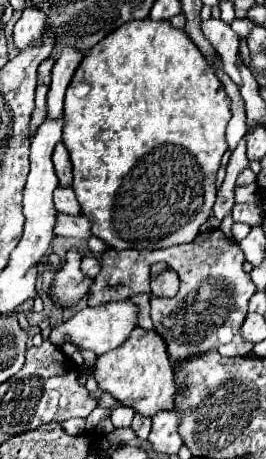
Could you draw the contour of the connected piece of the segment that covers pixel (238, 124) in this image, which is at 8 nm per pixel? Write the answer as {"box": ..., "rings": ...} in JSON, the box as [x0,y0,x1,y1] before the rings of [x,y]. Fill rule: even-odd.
{"box":[216,63,246,151],"rings":[[[222,63],[216,65],[216,75],[218,79],[222,81],[222,85],[226,87],[226,93],[232,97],[232,119],[228,123],[226,128],[226,143],[228,143],[228,149],[234,151],[236,145],[240,143],[240,139],[244,137],[246,133],[246,115],[244,115],[244,103],[240,99],[240,93],[238,93],[238,85],[232,83],[232,79],[224,73],[222,69]]]}

